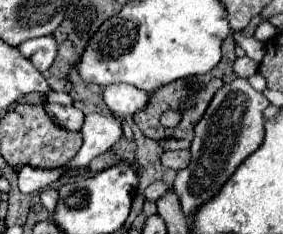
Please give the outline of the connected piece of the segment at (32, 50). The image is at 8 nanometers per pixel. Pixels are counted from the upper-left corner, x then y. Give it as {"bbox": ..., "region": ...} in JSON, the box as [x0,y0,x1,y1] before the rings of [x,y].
{"bbox":[18,37,58,71],"region":[[[38,37],[38,39],[30,39],[26,43],[22,43],[18,47],[22,51],[22,55],[26,55],[34,67],[38,67],[38,71],[48,71],[50,65],[54,63],[56,59],[56,53],[58,53],[58,45],[54,43],[54,37]]]}

